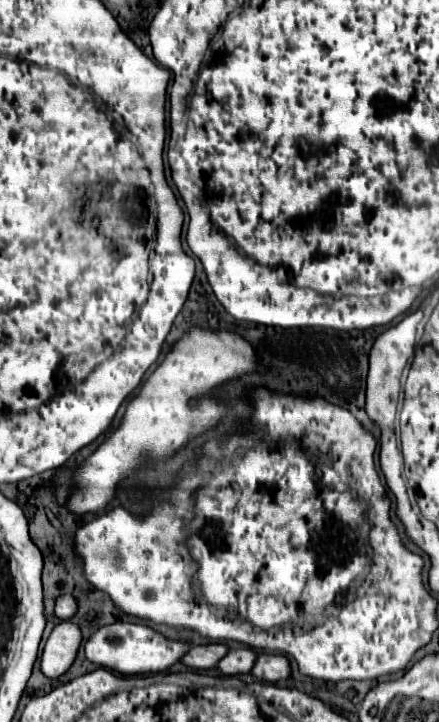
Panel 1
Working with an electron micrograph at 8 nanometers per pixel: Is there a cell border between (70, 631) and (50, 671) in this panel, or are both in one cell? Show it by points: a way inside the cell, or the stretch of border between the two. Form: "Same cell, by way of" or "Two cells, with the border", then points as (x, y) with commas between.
Same cell, by way of (61, 663)

